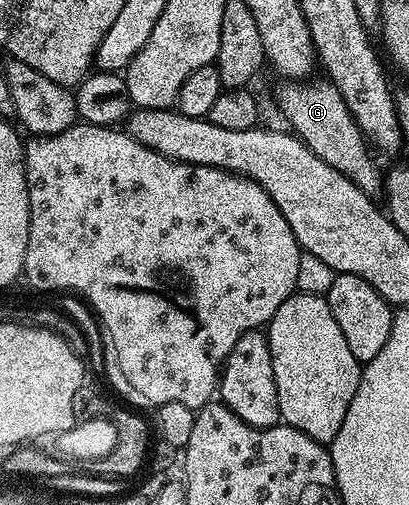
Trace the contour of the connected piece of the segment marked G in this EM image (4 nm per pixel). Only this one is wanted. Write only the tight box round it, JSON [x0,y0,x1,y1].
[277,77,385,196]

